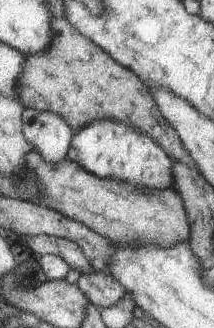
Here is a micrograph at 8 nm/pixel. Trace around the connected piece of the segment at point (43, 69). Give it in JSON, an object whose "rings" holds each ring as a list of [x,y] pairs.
{"rings":[[[53,18],[53,47],[26,56],[17,88],[26,109],[51,111],[64,117],[76,130],[97,119],[115,119],[149,133],[176,161],[196,167],[177,130],[158,109],[149,86],[130,68],[119,64],[108,52],[83,36],[65,18]]]}

